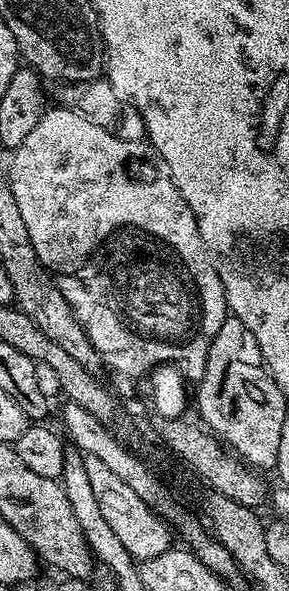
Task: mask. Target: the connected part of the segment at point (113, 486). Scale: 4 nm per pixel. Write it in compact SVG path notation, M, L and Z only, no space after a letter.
M87 458L88 482L92 484L92 493L96 493L96 501L100 505L100 513L104 513L104 521L108 521L108 529L113 529L116 538L128 549L128 553L136 561L158 557L172 547L170 542L171 528L164 522L158 512L153 511L129 488L124 481L116 477L103 461Z

